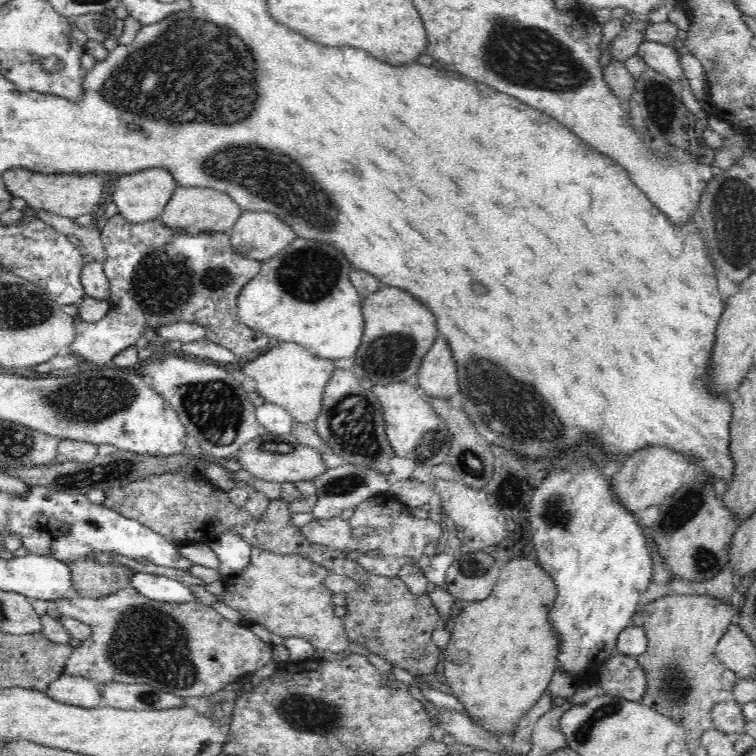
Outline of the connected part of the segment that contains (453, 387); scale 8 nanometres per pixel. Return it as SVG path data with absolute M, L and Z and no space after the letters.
M442 334L436 338L432 350L423 359L424 366L420 368L416 384L427 393L428 398L450 398L460 392L458 382L458 364L450 350L450 344Z

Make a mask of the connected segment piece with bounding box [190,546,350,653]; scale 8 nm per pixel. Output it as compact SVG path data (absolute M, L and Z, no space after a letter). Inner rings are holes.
M256 546L250 549L250 562L238 574L223 580L225 594L212 597L202 585L190 585L199 602L220 601L228 604L242 615L248 624L262 624L282 636L302 637L312 643L316 649L330 652L342 652L348 649L350 639L343 618L336 616L336 593L326 585L326 576L330 569L310 560L300 553L278 554Z

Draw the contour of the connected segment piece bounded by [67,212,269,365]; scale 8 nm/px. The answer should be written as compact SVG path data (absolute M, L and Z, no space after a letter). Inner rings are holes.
M119 212L115 215L108 217L108 221L101 229L101 239L105 252L105 258L103 260L103 271L105 272L108 284L111 290L113 299L111 300L111 307L108 312L96 322L80 321L79 324L75 324L75 338L74 342L68 347L68 352L74 352L80 354L88 362L95 362L99 365L112 363L112 358L122 350L126 348L134 347L136 342L140 340L142 336L145 336L146 330L158 331L160 328L171 326L174 322L195 322L202 326L207 332L207 340L220 347L224 347L230 350L238 359L245 359L246 356L256 352L256 350L262 350L269 344L269 337L258 331L250 329L248 326L243 325L243 322L238 319L238 294L242 292L243 288L248 282L250 282L261 269L261 261L254 260L253 258L244 257L241 254L234 251L234 247L231 245L231 231L202 231L196 235L191 235L186 232L186 229L173 229L164 226L160 217L152 219L148 222L134 223L127 221Z

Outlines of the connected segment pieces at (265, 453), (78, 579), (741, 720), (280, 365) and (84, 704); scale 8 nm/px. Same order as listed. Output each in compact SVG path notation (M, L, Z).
M263 432L258 437L245 442L234 454L234 459L242 465L254 478L266 482L299 482L314 480L318 474L326 472L320 452L311 446L294 442L281 435Z
M94 558L90 560L76 560L76 562L68 562L70 569L72 569L72 575L74 575L74 587L78 596L97 596L103 597L106 595L111 595L116 591L120 590L122 586L130 586L129 576L133 571L127 569L126 567L116 563L115 565L100 565L96 563Z
M725 696L714 705L711 715L714 728L727 735L746 730L746 715L744 715L742 705L734 698Z
M280 342L254 362L242 366L237 374L247 384L254 385L266 402L282 406L294 421L312 424L320 414L327 382L336 370L334 361L316 357L298 344Z
M63 673L58 680L54 680L50 684L46 693L54 700L70 706L92 709L102 707L100 684L86 677L70 676Z

